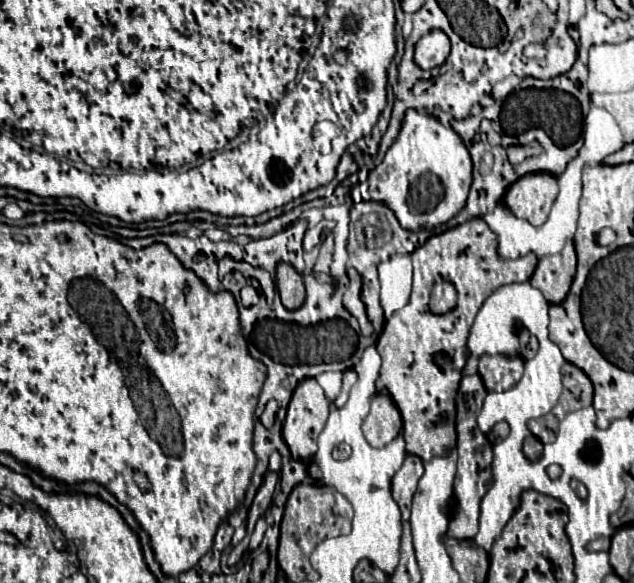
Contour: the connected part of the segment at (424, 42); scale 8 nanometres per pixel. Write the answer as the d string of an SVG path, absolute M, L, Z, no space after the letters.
M434 29L434 31L426 33L424 37L420 37L420 41L416 43L414 63L420 69L434 69L446 61L448 53L450 53L448 37L442 31Z

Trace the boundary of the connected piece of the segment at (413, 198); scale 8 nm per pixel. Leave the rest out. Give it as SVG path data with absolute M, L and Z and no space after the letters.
M408 109L394 145L386 151L384 161L370 171L366 182L371 198L369 201L384 203L388 209L394 211L396 219L404 229L418 231L418 229L432 229L458 215L460 209L466 205L466 193L470 191L470 181L472 181L472 161L458 133L452 127L444 127L436 117L420 115L418 111Z

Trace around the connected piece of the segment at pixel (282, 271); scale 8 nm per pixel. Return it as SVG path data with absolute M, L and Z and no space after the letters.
M280 263L278 265L278 273L276 273L276 287L282 299L282 305L286 309L298 309L304 303L306 291L304 291L304 283L302 283L302 275L288 263Z

